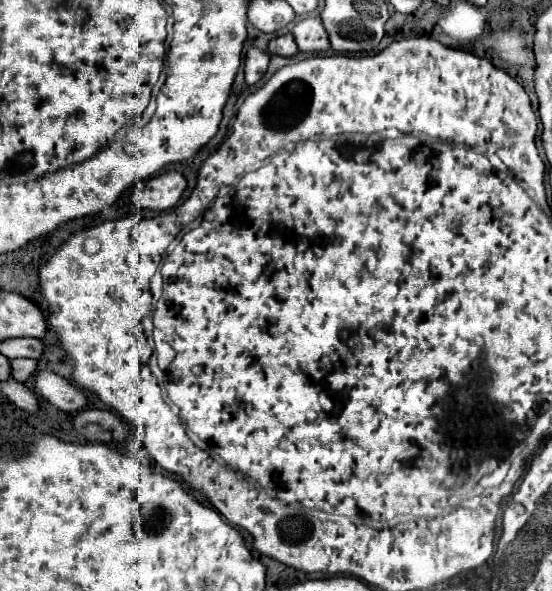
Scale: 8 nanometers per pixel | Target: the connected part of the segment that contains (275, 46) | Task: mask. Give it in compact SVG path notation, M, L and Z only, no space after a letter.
M288 32L288 34L276 36L274 40L270 40L268 52L270 52L270 54L284 56L284 58L290 58L290 56L294 56L294 54L298 52L298 46L296 46L296 42L294 42L294 36Z

